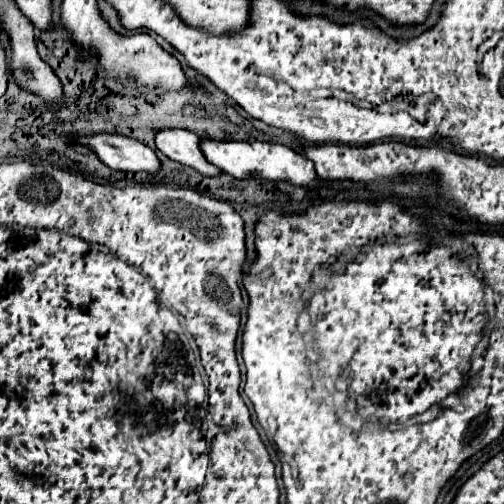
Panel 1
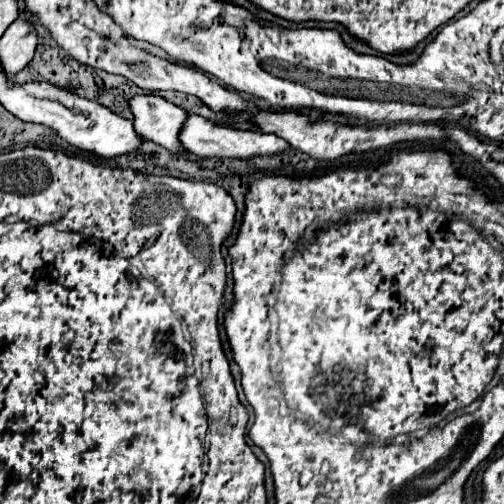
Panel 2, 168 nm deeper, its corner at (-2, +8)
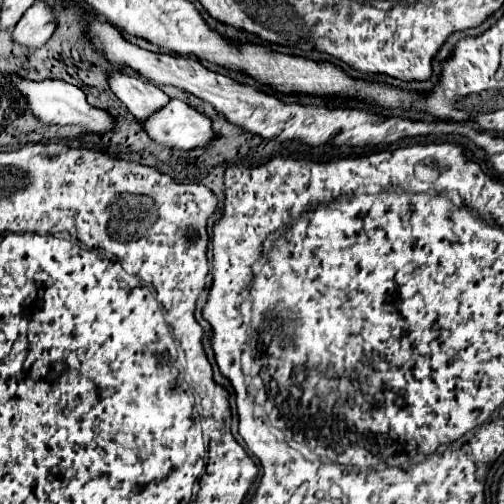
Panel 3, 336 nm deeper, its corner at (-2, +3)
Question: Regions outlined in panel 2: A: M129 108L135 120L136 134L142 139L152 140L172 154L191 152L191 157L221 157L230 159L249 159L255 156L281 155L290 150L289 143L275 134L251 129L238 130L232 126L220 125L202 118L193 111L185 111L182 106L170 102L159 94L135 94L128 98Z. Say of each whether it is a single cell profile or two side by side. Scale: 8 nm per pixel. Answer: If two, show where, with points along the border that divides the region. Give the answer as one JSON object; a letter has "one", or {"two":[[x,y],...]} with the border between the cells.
{"A":{"two":[[188,111],[177,137],[179,145],[185,152]]}}

